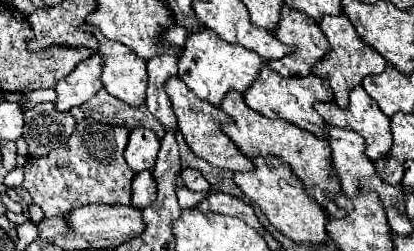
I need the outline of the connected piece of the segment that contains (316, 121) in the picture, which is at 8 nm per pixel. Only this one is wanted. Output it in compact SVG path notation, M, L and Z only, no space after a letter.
M263 66L261 72L261 80L257 80L245 94L245 102L249 108L257 110L263 116L269 118L283 118L283 120L293 120L299 128L315 134L317 138L329 138L327 134L327 124L325 120L317 114L317 110L313 108L315 102L331 102L333 100L333 92L331 86L327 84L325 78L319 78L315 74L309 76L293 76L293 78L283 78L277 72L273 72L269 66Z

